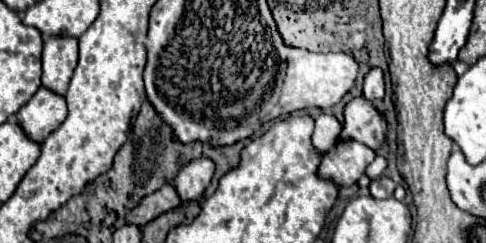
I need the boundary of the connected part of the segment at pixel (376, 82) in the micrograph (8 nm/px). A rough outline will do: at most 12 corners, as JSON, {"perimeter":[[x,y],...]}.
{"perimeter":[[378,66],[364,76],[364,96],[384,98],[384,74]]}

